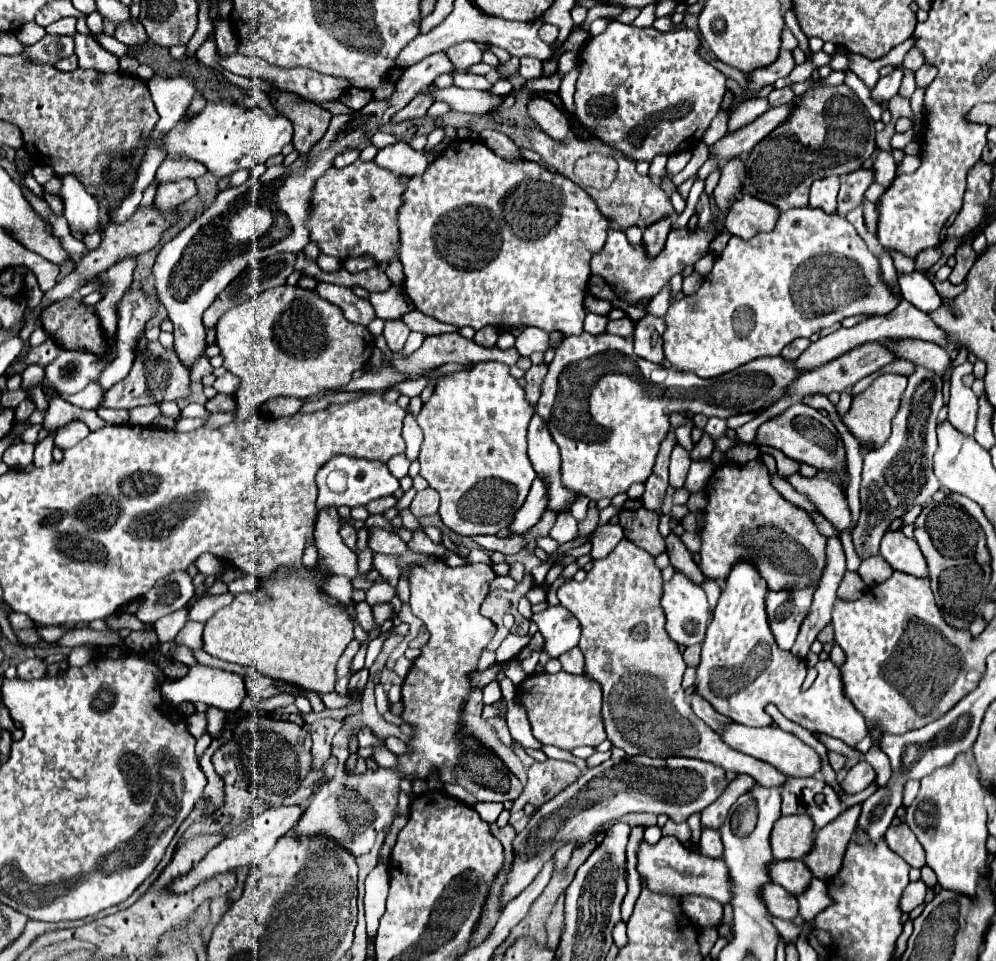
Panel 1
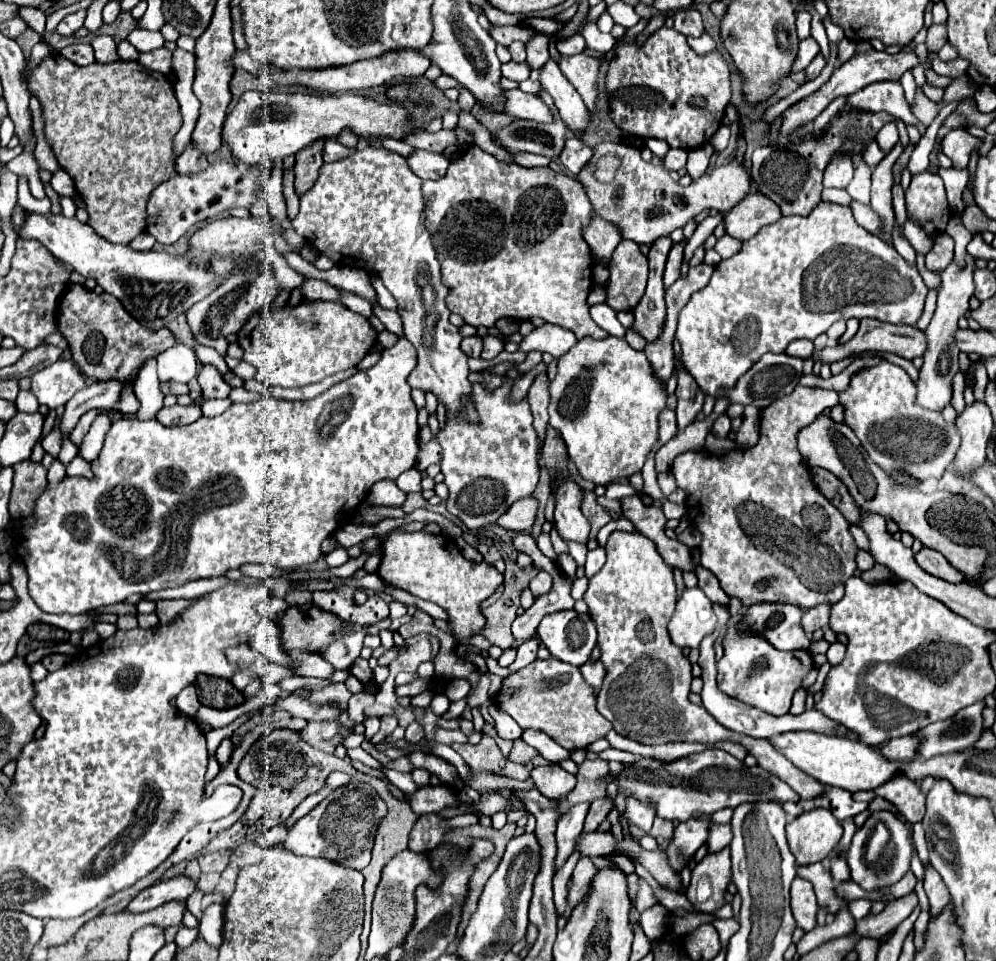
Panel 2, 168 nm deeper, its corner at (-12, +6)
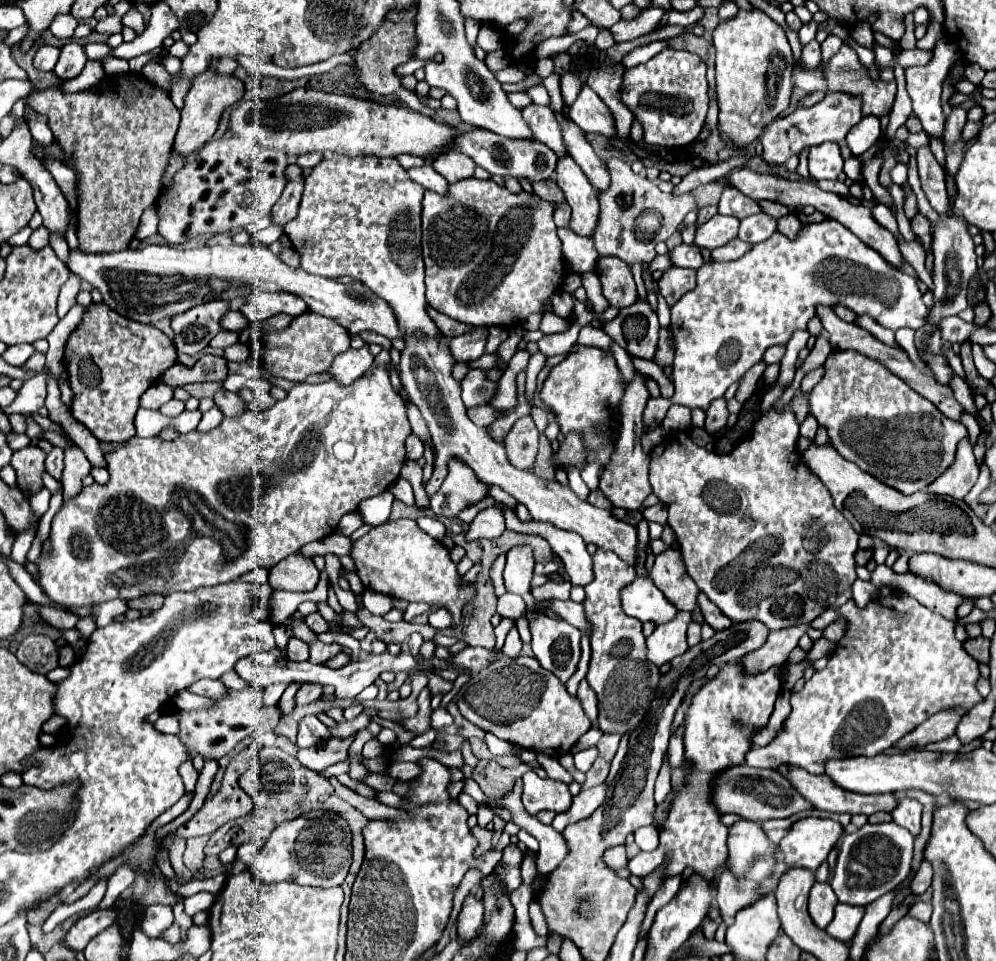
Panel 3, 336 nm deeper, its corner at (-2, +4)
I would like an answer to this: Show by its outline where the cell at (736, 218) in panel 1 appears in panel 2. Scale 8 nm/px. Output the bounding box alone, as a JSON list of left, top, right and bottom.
[725,192,781,240]

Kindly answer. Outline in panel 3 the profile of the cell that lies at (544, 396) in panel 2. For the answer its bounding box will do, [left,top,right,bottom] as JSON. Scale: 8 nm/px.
[503,416,539,470]

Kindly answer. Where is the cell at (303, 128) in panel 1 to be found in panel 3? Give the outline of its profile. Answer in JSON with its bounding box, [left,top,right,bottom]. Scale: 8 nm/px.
[271,164,303,226]

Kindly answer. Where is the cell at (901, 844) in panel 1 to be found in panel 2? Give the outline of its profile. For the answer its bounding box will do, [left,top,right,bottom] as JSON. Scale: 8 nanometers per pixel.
[923,864,951,916]

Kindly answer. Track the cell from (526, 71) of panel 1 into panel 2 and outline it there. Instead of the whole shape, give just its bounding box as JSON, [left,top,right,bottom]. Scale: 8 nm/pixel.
[539,58,589,130]

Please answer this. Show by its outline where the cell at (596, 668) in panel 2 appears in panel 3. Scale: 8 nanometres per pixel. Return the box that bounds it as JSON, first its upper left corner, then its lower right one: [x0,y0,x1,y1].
[577,680,597,726]

